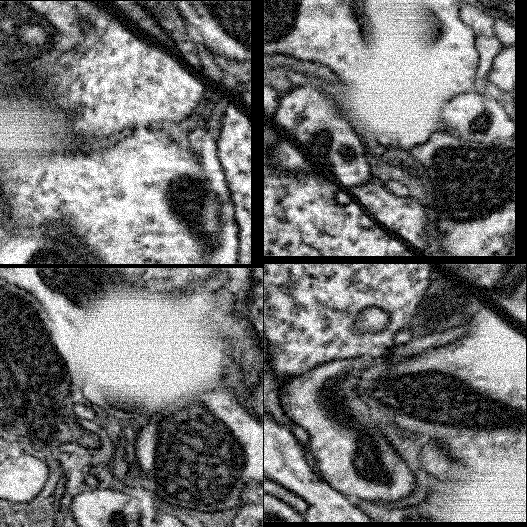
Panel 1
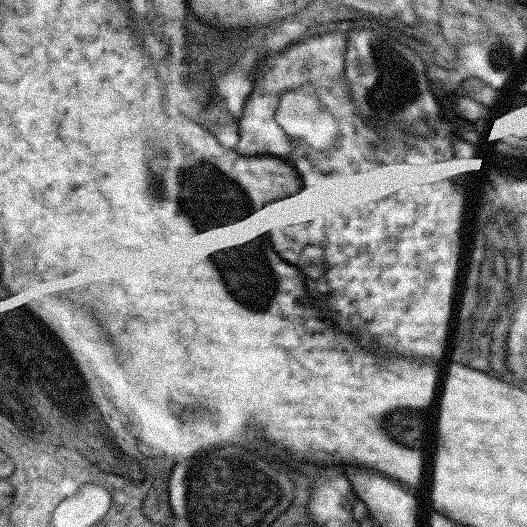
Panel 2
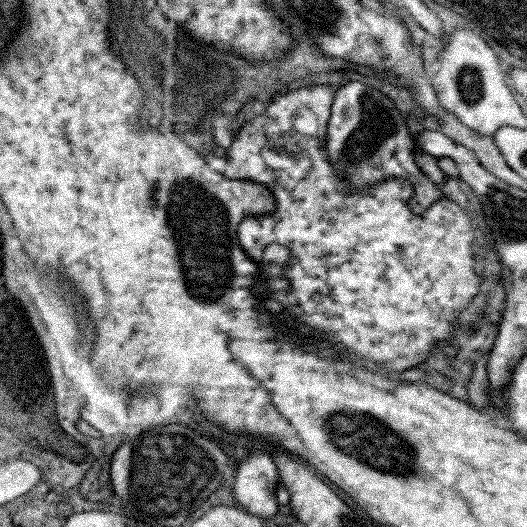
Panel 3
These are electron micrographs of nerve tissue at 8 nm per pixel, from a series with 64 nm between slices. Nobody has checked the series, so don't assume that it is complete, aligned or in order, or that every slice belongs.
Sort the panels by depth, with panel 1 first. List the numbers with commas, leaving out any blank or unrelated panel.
1, 3, 2

